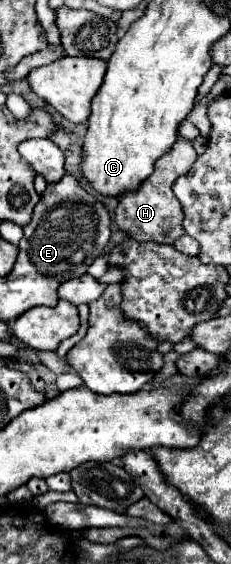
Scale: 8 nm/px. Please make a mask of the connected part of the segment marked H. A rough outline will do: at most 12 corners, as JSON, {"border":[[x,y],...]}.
{"border":[[179,136],[137,190],[121,194],[117,226],[139,242],[173,244],[183,206],[171,186],[193,166]]}

